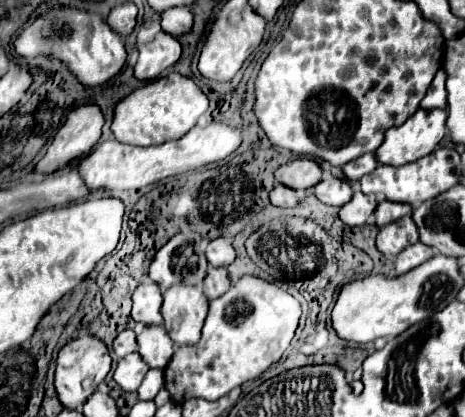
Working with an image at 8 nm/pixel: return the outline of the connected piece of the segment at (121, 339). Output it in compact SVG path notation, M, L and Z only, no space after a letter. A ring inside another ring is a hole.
M123 330L117 334L117 338L113 340L113 350L119 358L131 354L137 350L137 340L135 340L135 332L133 330Z

